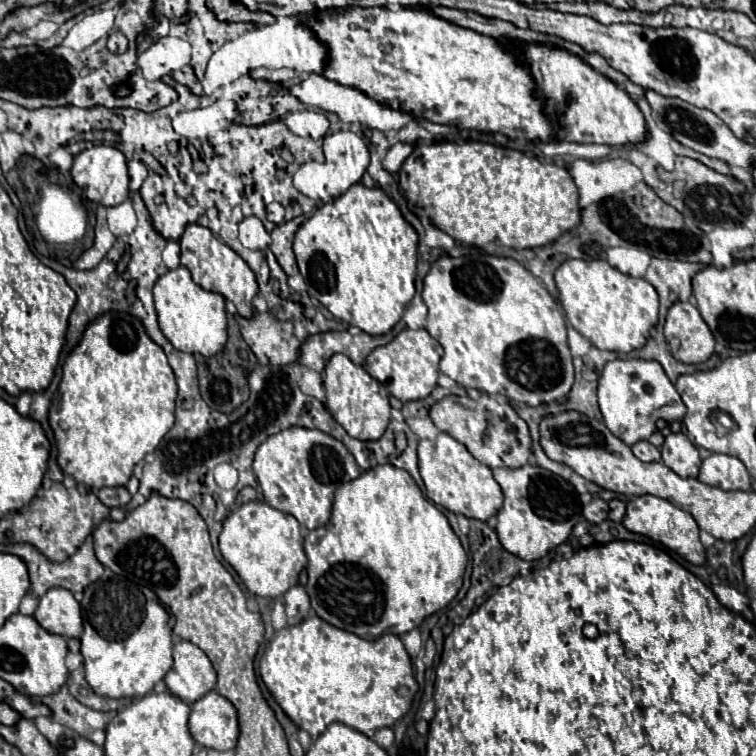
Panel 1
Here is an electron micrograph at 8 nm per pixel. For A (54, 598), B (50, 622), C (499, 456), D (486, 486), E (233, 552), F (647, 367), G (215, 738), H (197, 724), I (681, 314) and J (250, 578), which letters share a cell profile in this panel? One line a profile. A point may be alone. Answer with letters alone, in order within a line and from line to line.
A B
C
D
E J
F
G H
I

